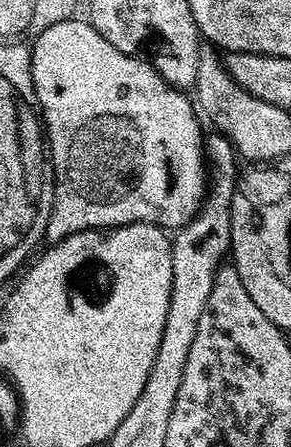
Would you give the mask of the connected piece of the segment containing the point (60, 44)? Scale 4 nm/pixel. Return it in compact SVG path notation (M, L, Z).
M69 20L54 24L41 34L35 35L31 43L30 53L32 55L32 79L34 80L34 92L36 100L40 103L40 117L44 120L44 132L46 135L46 150L50 155L50 170L56 173L56 186L52 190L52 215L46 224L44 238L49 243L61 242L72 234L83 230L98 230L101 228L115 228L145 222L161 226L166 232L175 232L185 226L193 216L200 211L200 207L206 197L206 138L200 135L200 122L197 107L193 99L185 91L177 90L176 87L168 85L167 80L160 75L151 62L140 56L124 54L110 40L106 40L87 20Z

